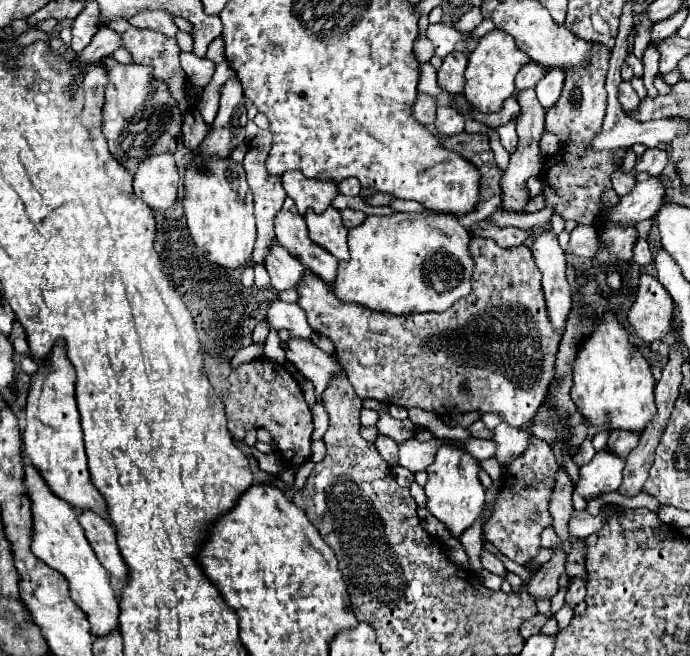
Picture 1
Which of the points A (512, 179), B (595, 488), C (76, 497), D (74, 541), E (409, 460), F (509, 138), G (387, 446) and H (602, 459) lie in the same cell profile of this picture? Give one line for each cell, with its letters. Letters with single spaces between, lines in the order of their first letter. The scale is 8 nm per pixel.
A
B H
C
D
E
F
G

